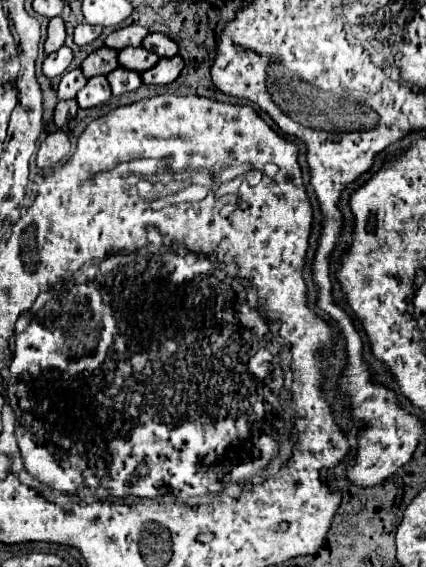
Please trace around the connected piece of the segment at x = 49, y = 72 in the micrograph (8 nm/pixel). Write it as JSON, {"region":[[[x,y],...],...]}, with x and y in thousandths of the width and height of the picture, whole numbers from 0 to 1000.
{"region":[[[150,79],[150,83],[141,83],[131,93],[108,97],[99,125],[103,125],[103,132],[108,132],[113,139],[127,139],[127,136],[141,136],[141,132],[164,118],[164,111],[169,111],[169,90]]]}

